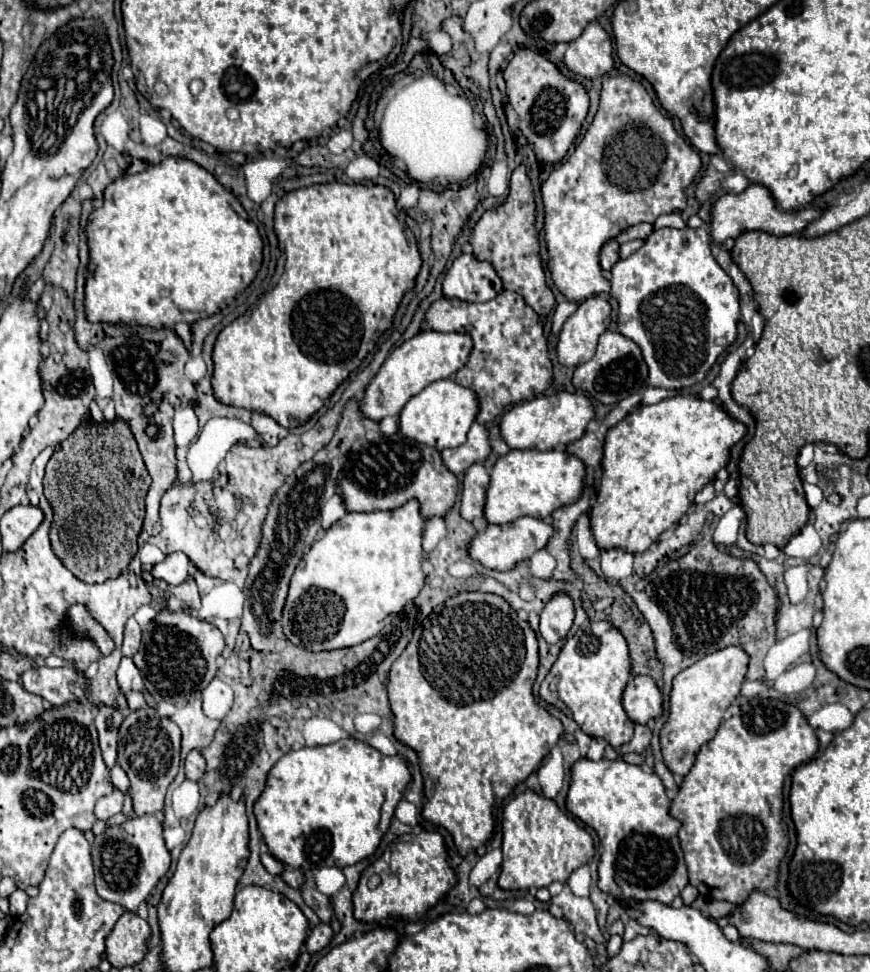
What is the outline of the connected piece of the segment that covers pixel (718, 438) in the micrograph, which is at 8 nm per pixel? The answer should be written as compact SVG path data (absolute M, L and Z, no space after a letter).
M674 396L674 398L666 398L658 404L652 406L642 406L636 412L630 412L622 422L618 422L616 426L612 426L606 434L606 442L604 442L604 456L602 456L602 480L600 480L600 490L596 494L596 502L590 508L590 532L594 536L594 542L600 550L610 550L610 548L618 548L624 550L628 554L638 554L650 548L652 542L658 540L658 536L662 532L666 532L668 528L676 526L678 520L688 512L688 506L694 502L694 496L708 484L714 480L716 472L720 468L726 466L728 458L730 458L730 448L746 434L746 426L742 426L740 422L734 422L734 418L730 418L726 414L726 410L722 410L720 404L712 402L712 400L702 400L698 396Z

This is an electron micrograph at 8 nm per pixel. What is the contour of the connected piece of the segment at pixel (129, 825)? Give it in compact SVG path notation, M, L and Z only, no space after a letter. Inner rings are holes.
M144 814L130 818L120 826L106 828L94 838L92 862L96 870L98 896L136 912L138 904L148 900L150 890L170 868L170 852L164 846L162 824L154 814Z

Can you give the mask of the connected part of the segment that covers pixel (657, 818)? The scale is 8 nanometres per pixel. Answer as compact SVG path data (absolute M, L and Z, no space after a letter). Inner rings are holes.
M580 758L570 768L570 788L566 796L566 808L582 820L586 826L594 828L602 842L602 870L598 866L598 888L612 894L618 902L626 898L638 900L658 900L670 904L682 888L688 884L688 870L684 864L684 854L678 842L680 822L668 814L670 800L666 798L662 780L656 774L644 772L640 766L628 764L624 760L588 760Z

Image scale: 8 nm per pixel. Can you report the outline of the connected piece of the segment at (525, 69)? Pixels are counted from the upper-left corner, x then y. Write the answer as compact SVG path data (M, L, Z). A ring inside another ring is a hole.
M528 48L514 52L514 58L508 62L504 70L504 80L508 102L512 104L520 118L518 128L522 136L528 140L530 148L534 150L538 162L540 164L560 162L566 156L572 142L576 140L582 122L588 116L590 102L586 90L578 82L564 78L548 58Z

